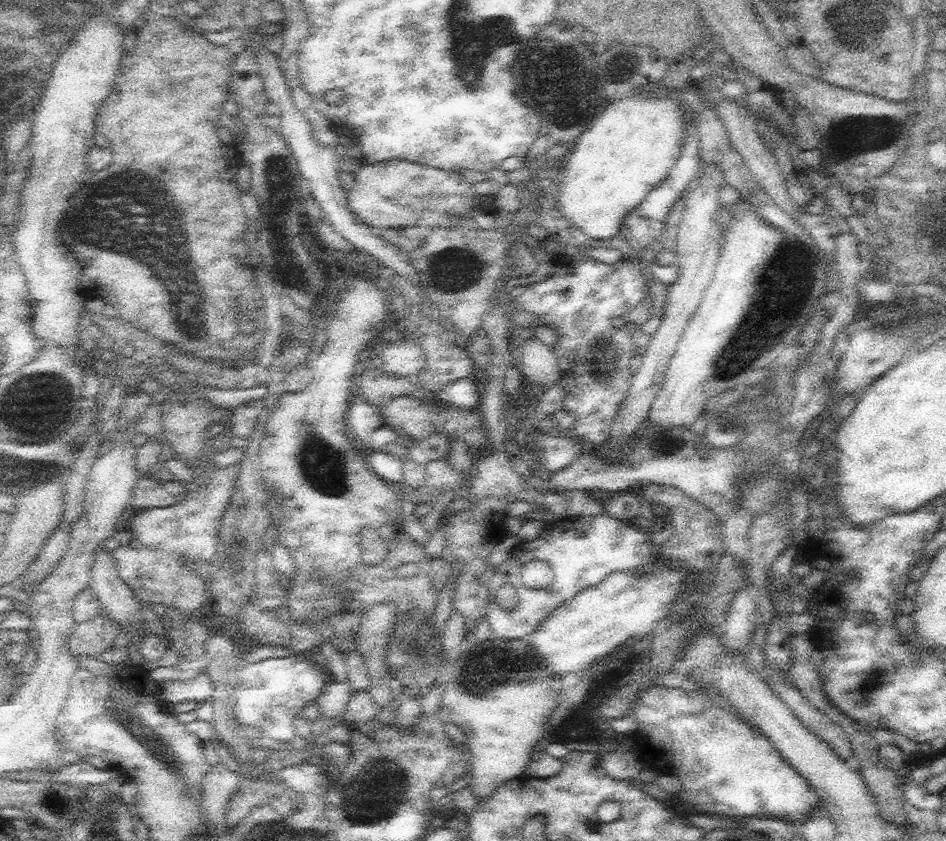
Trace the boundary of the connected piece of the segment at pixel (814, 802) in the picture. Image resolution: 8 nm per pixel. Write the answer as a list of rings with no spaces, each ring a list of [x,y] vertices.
[[[647,686],[645,692],[641,692],[635,698],[635,704],[631,708],[631,714],[635,716],[637,730],[633,736],[633,750],[643,750],[645,754],[637,754],[641,762],[645,762],[645,768],[657,768],[659,774],[677,776],[681,780],[681,790],[675,794],[675,802],[687,804],[689,812],[709,812],[713,816],[775,816],[783,818],[785,824],[793,824],[795,816],[805,816],[821,806],[819,796],[813,792],[809,782],[781,758],[781,754],[771,746],[765,734],[759,732],[759,728],[749,726],[747,722],[741,722],[737,714],[719,710],[709,696],[705,696],[699,690],[685,692],[681,688],[665,688],[665,686]]]

